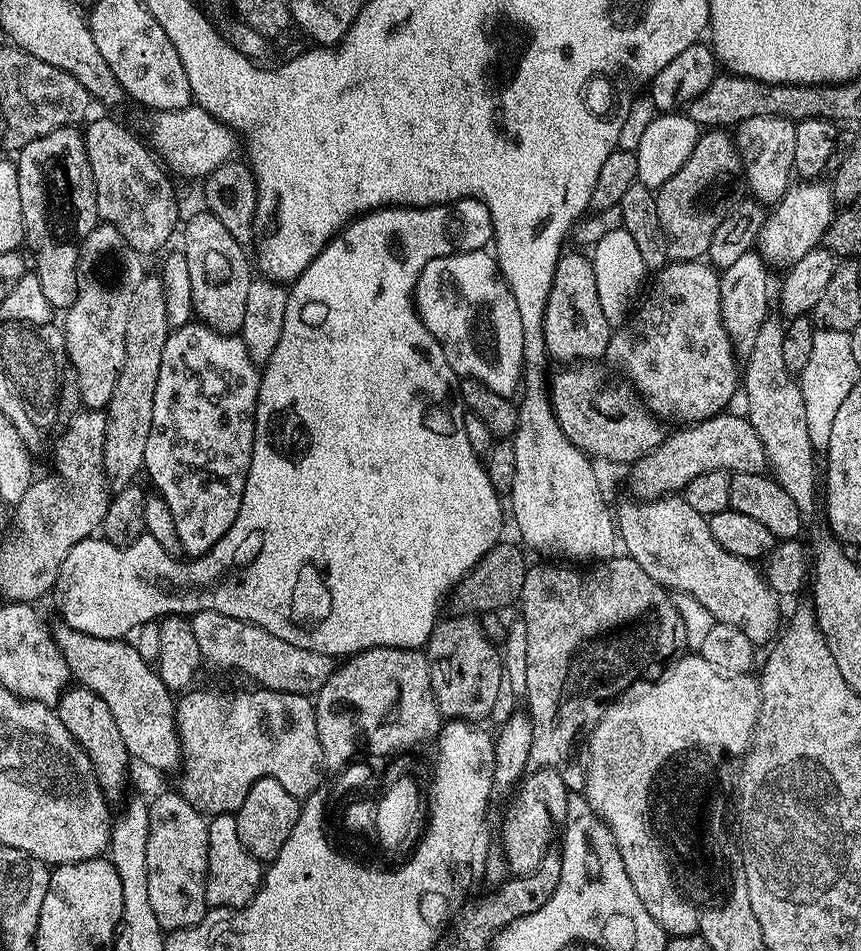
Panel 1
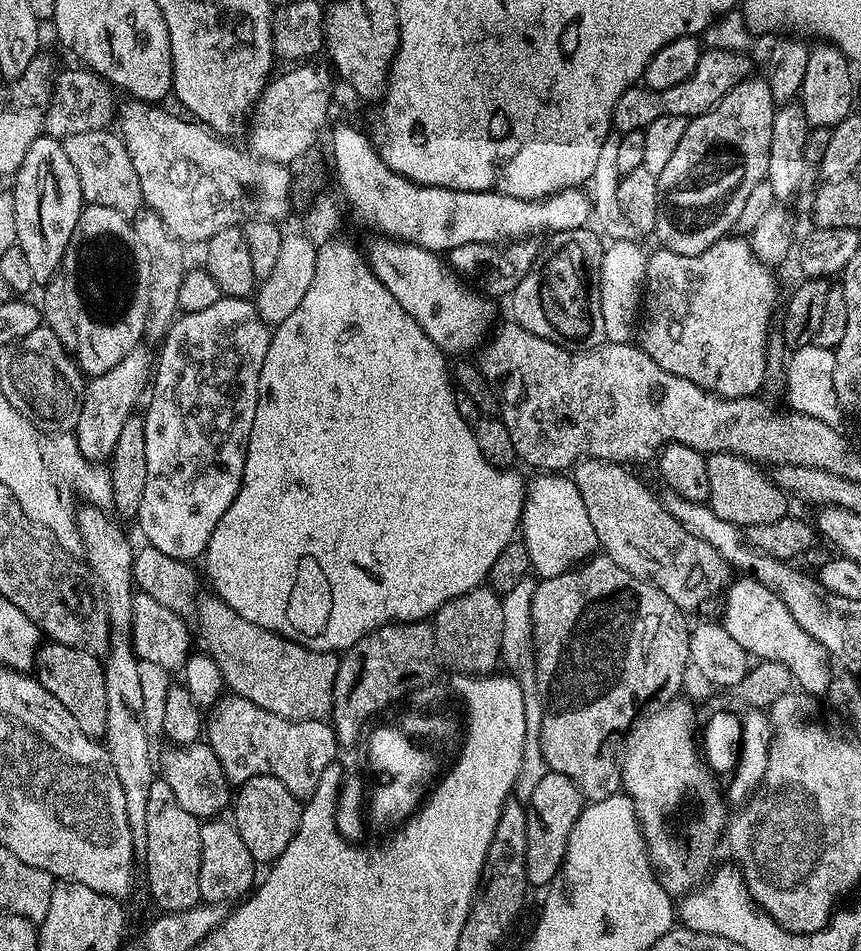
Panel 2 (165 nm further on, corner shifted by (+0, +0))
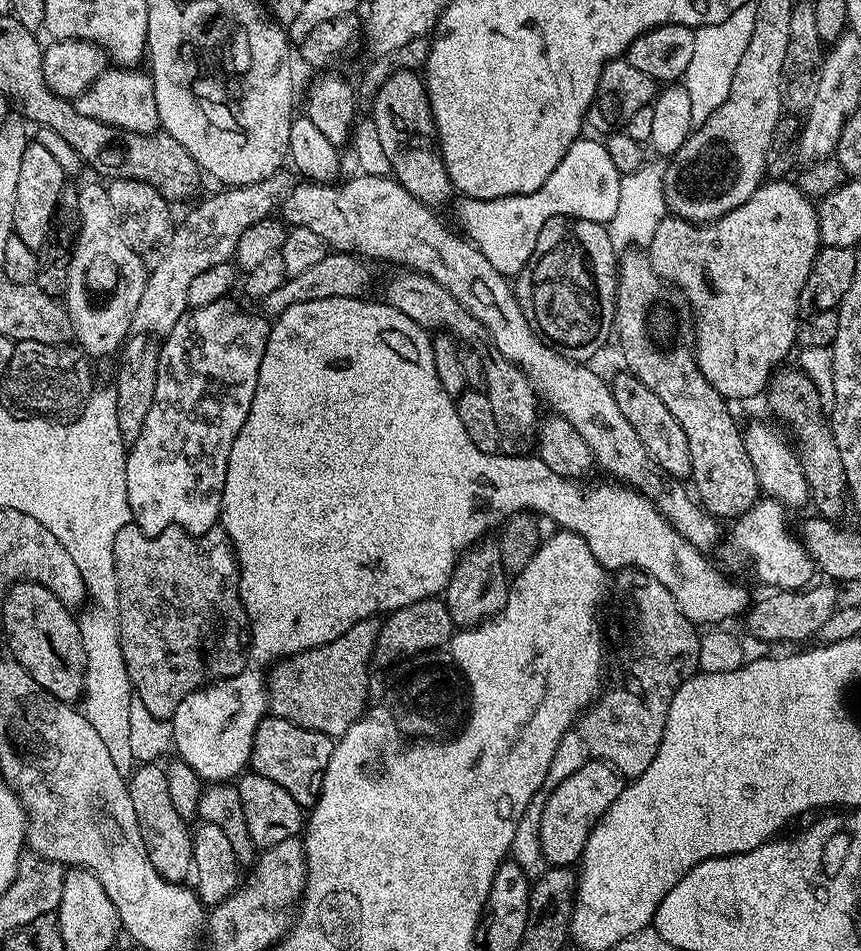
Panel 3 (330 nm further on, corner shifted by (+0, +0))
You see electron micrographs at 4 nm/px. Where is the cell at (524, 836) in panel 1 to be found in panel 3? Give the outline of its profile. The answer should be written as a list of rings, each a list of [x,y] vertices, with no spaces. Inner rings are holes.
[[[588,758],[582,766],[578,766],[578,770],[574,770],[574,774],[570,774],[570,778],[554,786],[550,798],[546,798],[540,827],[545,865],[566,868],[579,861],[584,855],[584,847],[594,826],[600,821],[602,814],[606,814],[606,810],[614,806],[614,798],[622,794],[625,783],[625,777],[606,761]]]

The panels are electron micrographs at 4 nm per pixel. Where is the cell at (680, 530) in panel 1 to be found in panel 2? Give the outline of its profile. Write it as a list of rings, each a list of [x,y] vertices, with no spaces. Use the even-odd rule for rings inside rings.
[[[586,459],[571,469],[570,478],[586,502],[586,512],[590,514],[590,522],[594,522],[596,542],[603,555],[618,562],[622,570],[630,570],[630,574],[650,581],[654,587],[662,590],[662,594],[666,594],[666,598],[670,598],[670,602],[678,605],[681,612],[691,614],[695,608],[710,603],[719,592],[721,595],[727,589],[734,569],[726,558],[722,558],[722,554],[718,554],[718,550],[714,550],[714,546],[710,546],[710,542],[686,530],[686,526],[682,526],[682,522],[678,522],[678,518],[666,510],[663,499],[655,496],[632,472],[625,465],[611,464],[609,460]]]

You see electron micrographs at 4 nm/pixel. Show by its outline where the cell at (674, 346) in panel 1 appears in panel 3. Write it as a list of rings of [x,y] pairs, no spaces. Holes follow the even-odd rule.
[[[768,180],[761,183],[759,188],[742,206],[727,212],[722,218],[712,220],[708,224],[692,224],[674,215],[667,215],[662,222],[658,222],[658,230],[654,230],[654,238],[649,242],[646,249],[648,261],[654,266],[654,270],[663,280],[667,280],[674,288],[679,288],[688,298],[688,303],[698,313],[694,320],[696,334],[696,361],[710,386],[718,390],[718,394],[729,402],[735,400],[748,400],[765,391],[772,373],[785,363],[788,351],[795,349],[798,344],[798,329],[802,323],[802,313],[799,308],[799,292],[810,275],[811,266],[814,265],[817,252],[821,249],[820,235],[818,234],[818,218],[816,217],[816,204],[809,200],[795,183],[788,180]]]

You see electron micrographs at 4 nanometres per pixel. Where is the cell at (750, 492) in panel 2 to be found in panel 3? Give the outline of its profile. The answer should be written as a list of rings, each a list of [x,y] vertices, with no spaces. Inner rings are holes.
[[[628,250],[619,257],[614,332],[617,337],[620,335],[620,352],[628,363],[625,364],[627,371],[637,376],[642,386],[654,390],[659,400],[666,402],[666,410],[674,414],[678,426],[682,426],[686,442],[690,445],[690,484],[702,507],[717,518],[735,518],[743,512],[749,512],[756,501],[761,499],[760,483],[754,474],[750,456],[746,454],[741,425],[736,425],[736,420],[728,409],[731,408],[729,401],[720,396],[718,390],[710,386],[710,382],[706,382],[696,361],[694,309],[681,289],[672,287],[660,277],[643,251]]]

